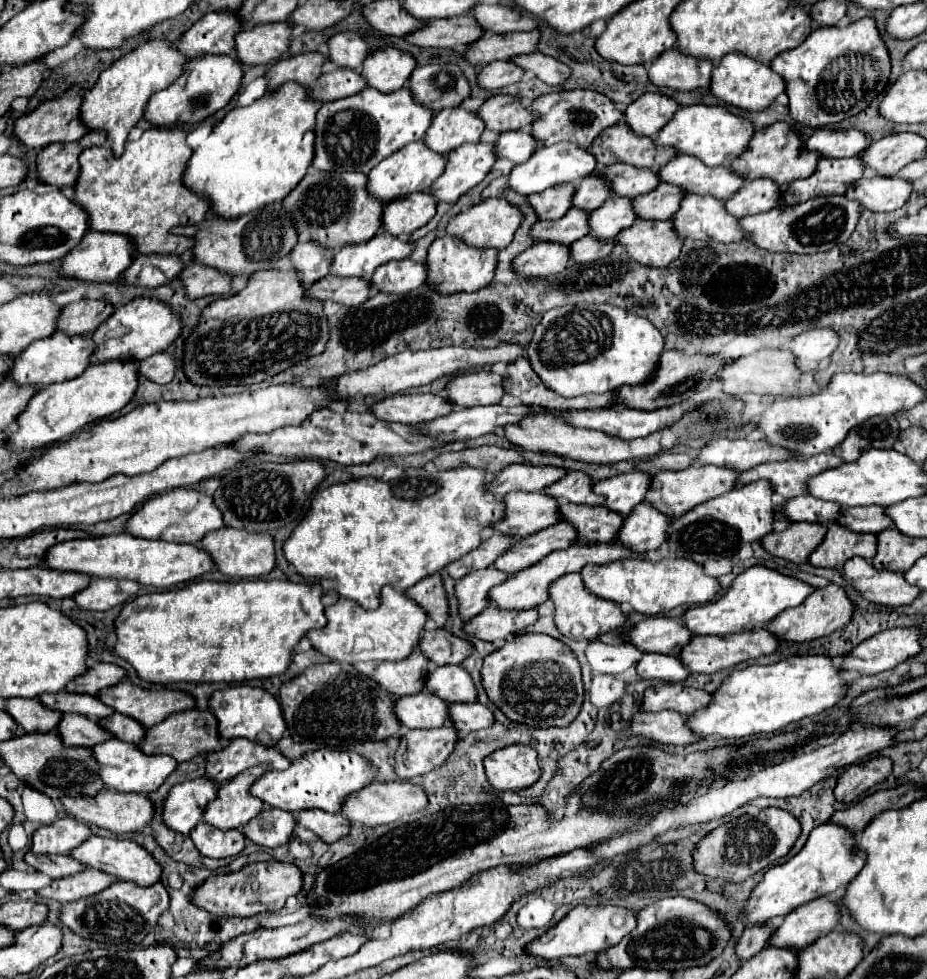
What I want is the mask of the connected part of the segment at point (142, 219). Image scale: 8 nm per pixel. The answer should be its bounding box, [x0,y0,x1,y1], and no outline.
[74,127,210,255]

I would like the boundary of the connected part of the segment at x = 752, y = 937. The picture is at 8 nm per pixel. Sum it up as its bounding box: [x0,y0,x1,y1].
[736,923,774,959]

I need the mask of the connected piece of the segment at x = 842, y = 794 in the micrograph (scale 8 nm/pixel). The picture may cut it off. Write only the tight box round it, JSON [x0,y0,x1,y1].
[834,757,892,803]

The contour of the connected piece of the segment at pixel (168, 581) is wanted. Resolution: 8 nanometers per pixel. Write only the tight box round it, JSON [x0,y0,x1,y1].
[44,533,214,589]

